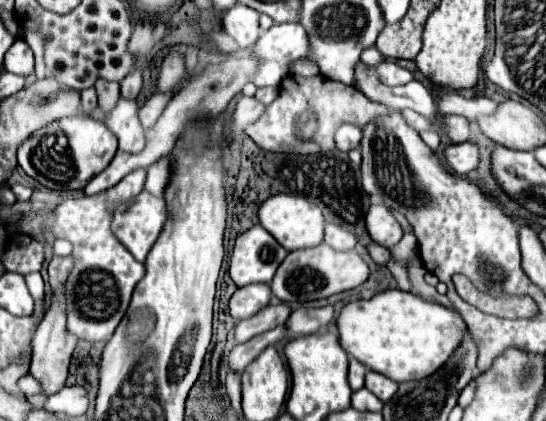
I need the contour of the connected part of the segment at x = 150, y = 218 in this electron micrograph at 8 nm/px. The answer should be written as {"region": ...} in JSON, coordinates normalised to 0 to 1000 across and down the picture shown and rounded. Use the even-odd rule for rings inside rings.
{"region":[[[258,454],[229,501],[211,506],[207,553],[240,596],[240,606],[262,625],[306,520],[310,501],[302,473]]]}

